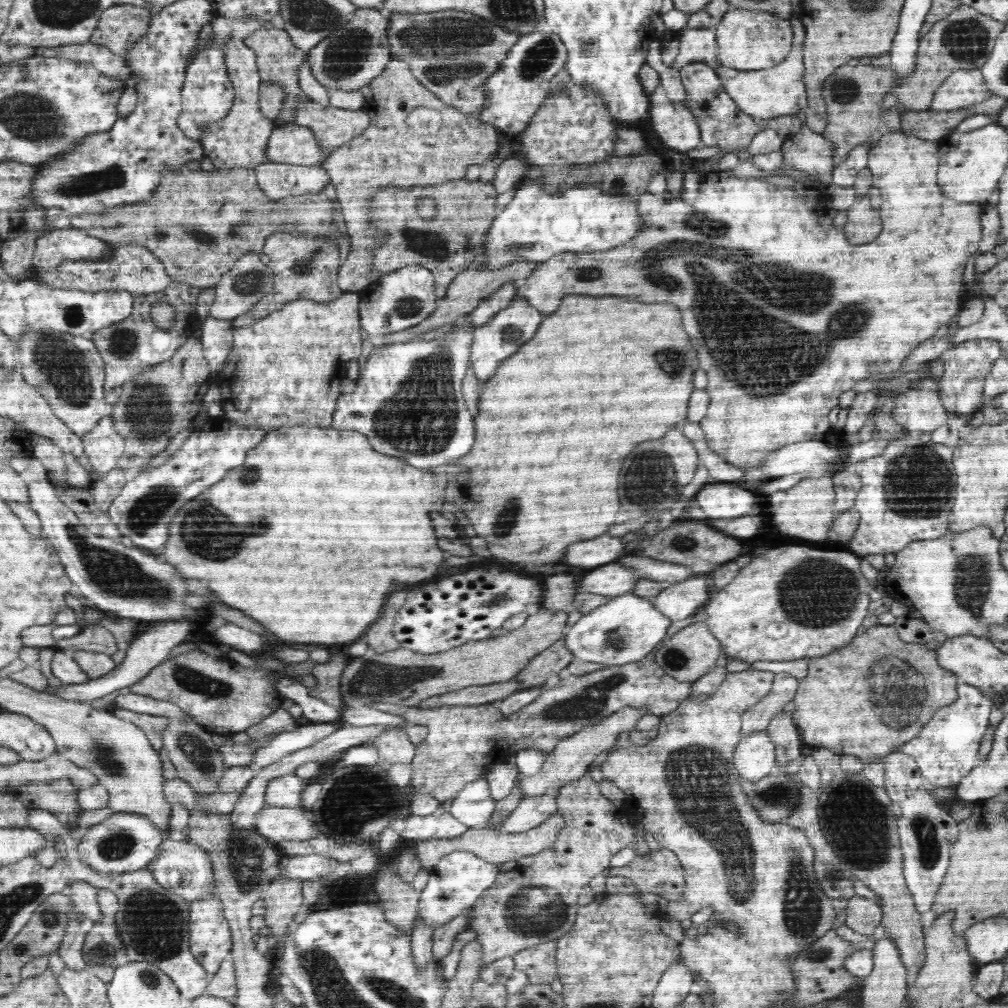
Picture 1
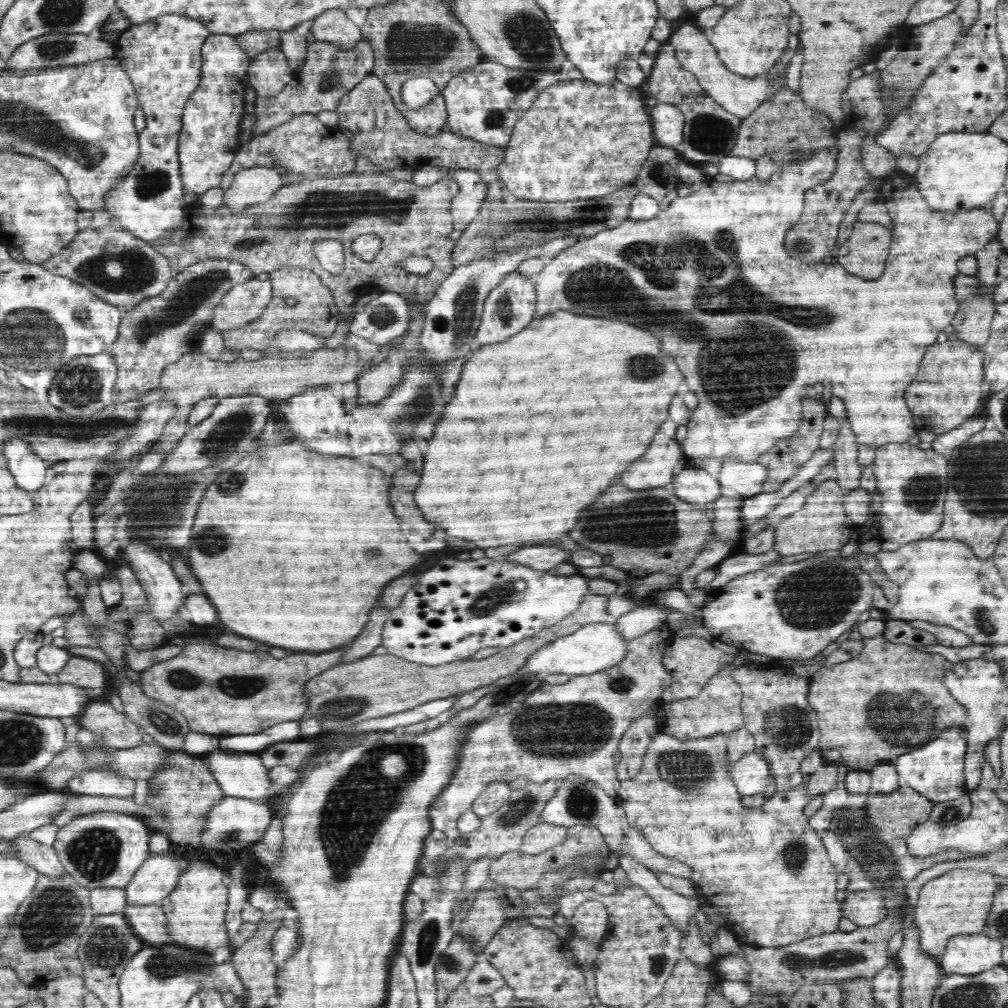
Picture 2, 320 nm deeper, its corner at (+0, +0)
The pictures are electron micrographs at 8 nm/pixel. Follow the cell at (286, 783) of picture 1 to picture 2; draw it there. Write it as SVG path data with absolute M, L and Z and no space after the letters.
M216 749L202 757L225 796L267 802L276 793L259 756Z

